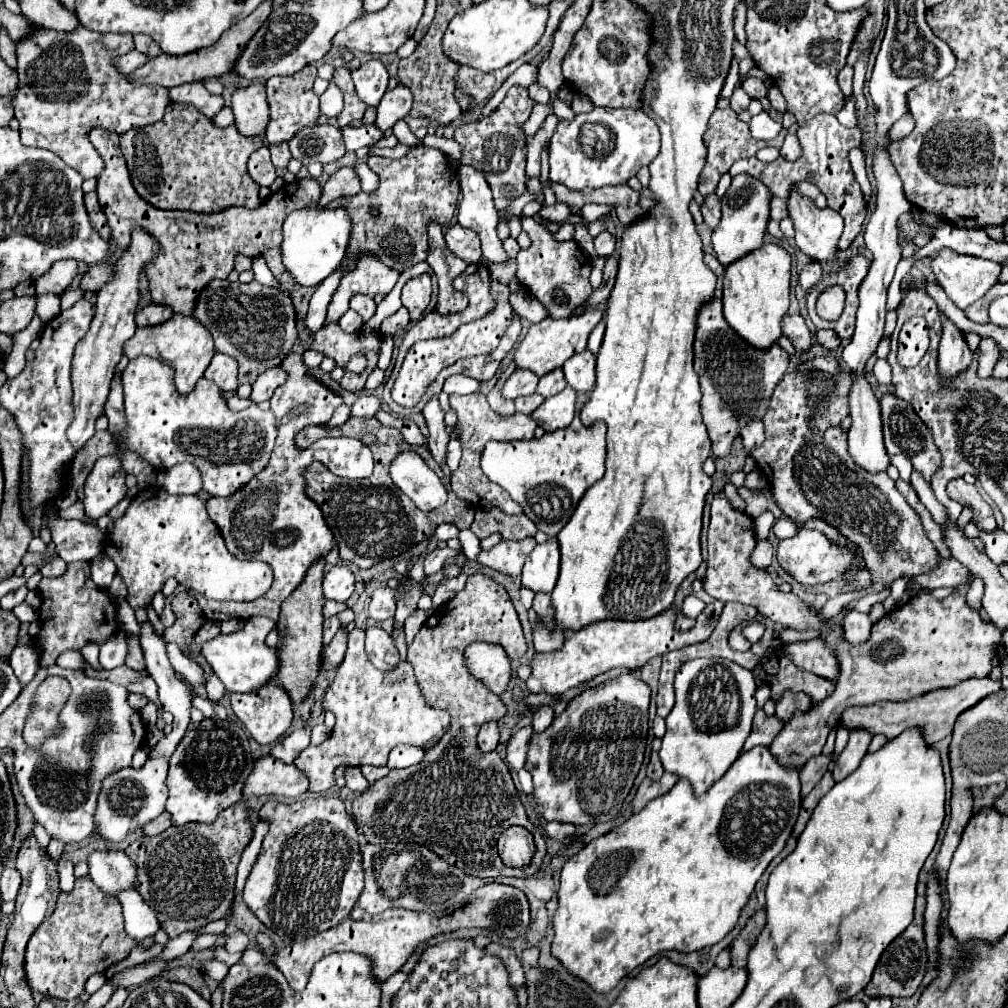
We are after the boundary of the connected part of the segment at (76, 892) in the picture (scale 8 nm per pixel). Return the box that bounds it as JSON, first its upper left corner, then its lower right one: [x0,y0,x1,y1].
[25,876,135,1000]

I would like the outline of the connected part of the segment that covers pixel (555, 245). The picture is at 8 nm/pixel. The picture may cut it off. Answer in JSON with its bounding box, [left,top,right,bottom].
[517,216,593,318]

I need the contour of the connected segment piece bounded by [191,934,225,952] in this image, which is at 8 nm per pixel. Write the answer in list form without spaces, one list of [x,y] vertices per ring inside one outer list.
[[[203,934],[203,936],[199,936],[195,942],[193,942],[193,946],[191,946],[191,950],[195,950],[195,952],[199,952],[199,950],[205,950],[205,948],[213,948],[215,944],[217,944],[217,940],[219,938],[223,938],[225,934]]]

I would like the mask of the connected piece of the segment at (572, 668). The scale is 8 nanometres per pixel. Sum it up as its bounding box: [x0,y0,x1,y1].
[525,600,725,694]

